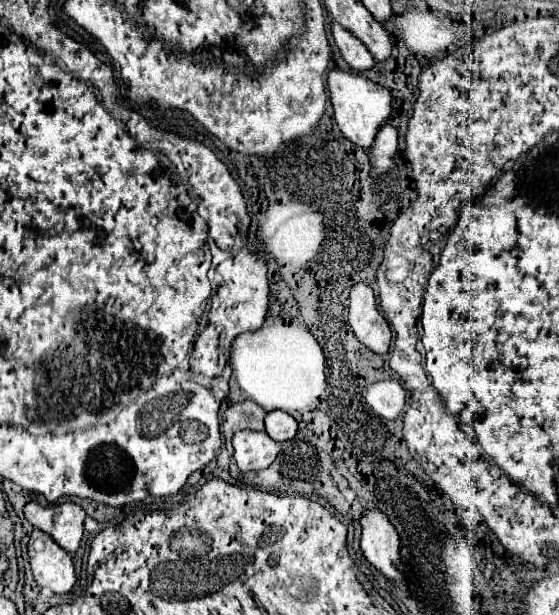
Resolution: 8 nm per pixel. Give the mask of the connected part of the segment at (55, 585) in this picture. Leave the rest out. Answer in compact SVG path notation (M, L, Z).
M34 530L28 540L28 556L38 586L50 588L56 594L66 594L76 582L70 554L60 548L52 536Z

